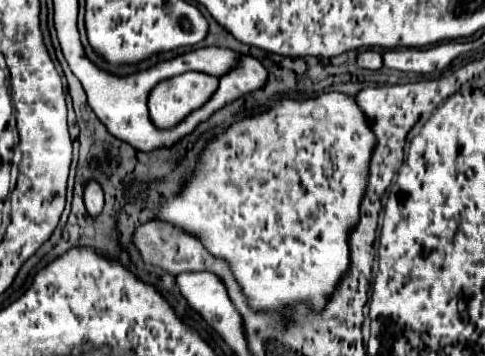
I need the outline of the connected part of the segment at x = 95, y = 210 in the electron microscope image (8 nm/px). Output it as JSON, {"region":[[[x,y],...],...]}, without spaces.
{"region":[[[86,182],[84,204],[86,204],[86,208],[90,210],[92,216],[100,214],[102,206],[104,206],[104,192],[102,192],[102,186],[98,186],[98,182]]]}

